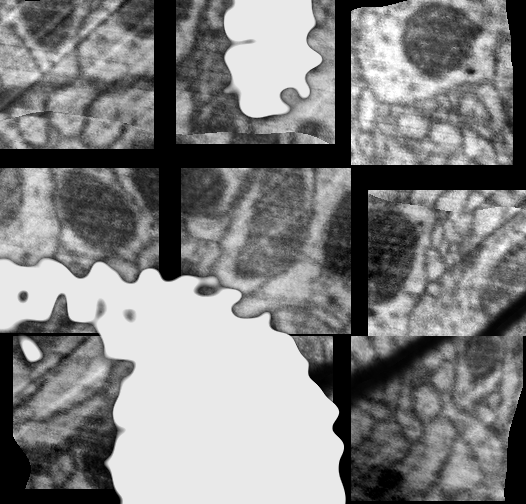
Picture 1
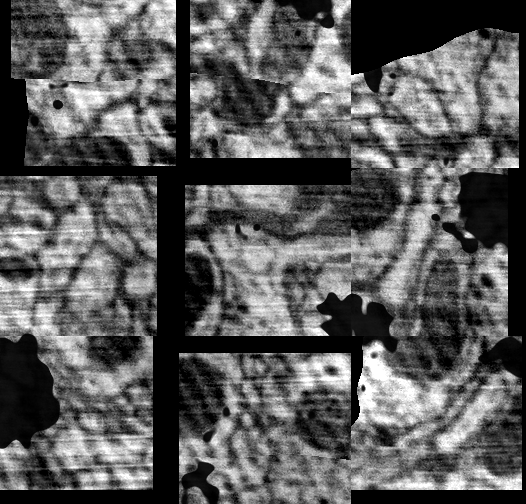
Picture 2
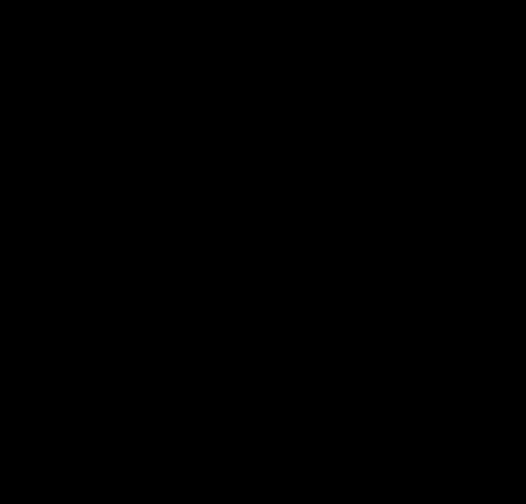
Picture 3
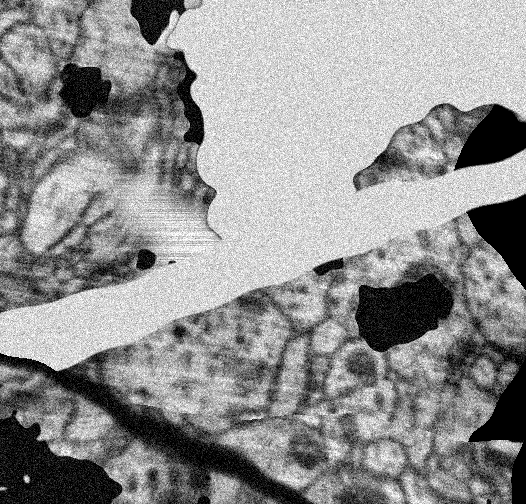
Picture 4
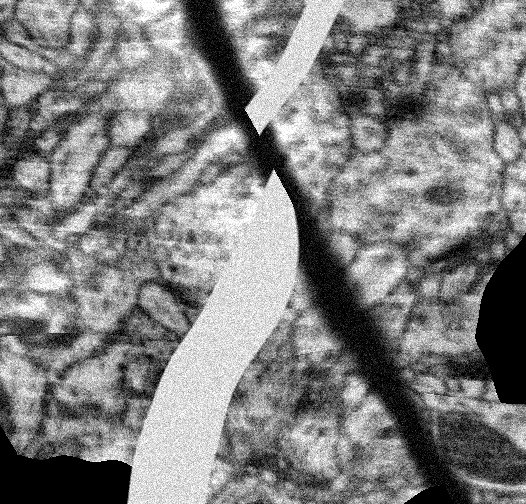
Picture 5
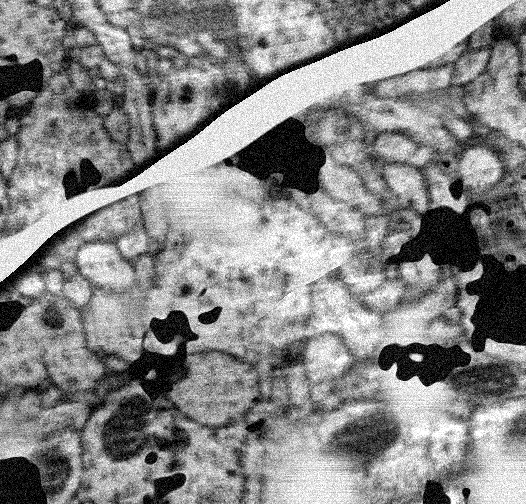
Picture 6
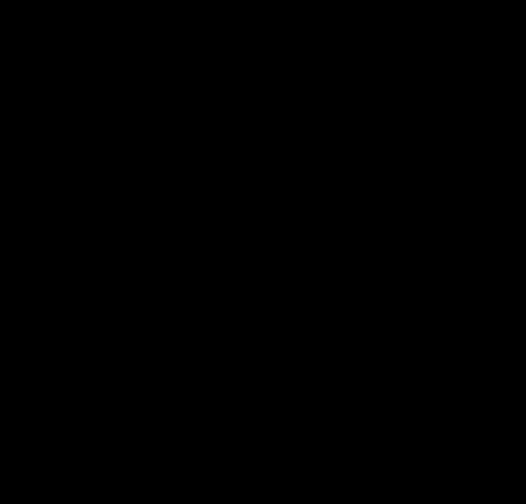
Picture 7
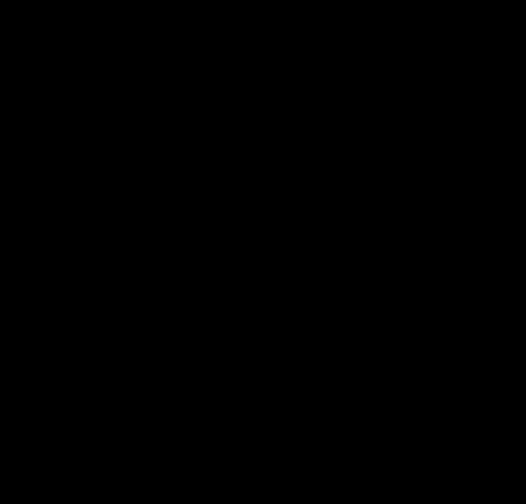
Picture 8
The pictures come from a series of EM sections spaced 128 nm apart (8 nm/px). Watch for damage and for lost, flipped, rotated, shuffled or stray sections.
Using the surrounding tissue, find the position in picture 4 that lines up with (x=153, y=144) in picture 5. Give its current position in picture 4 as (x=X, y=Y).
(x=113, y=222)

